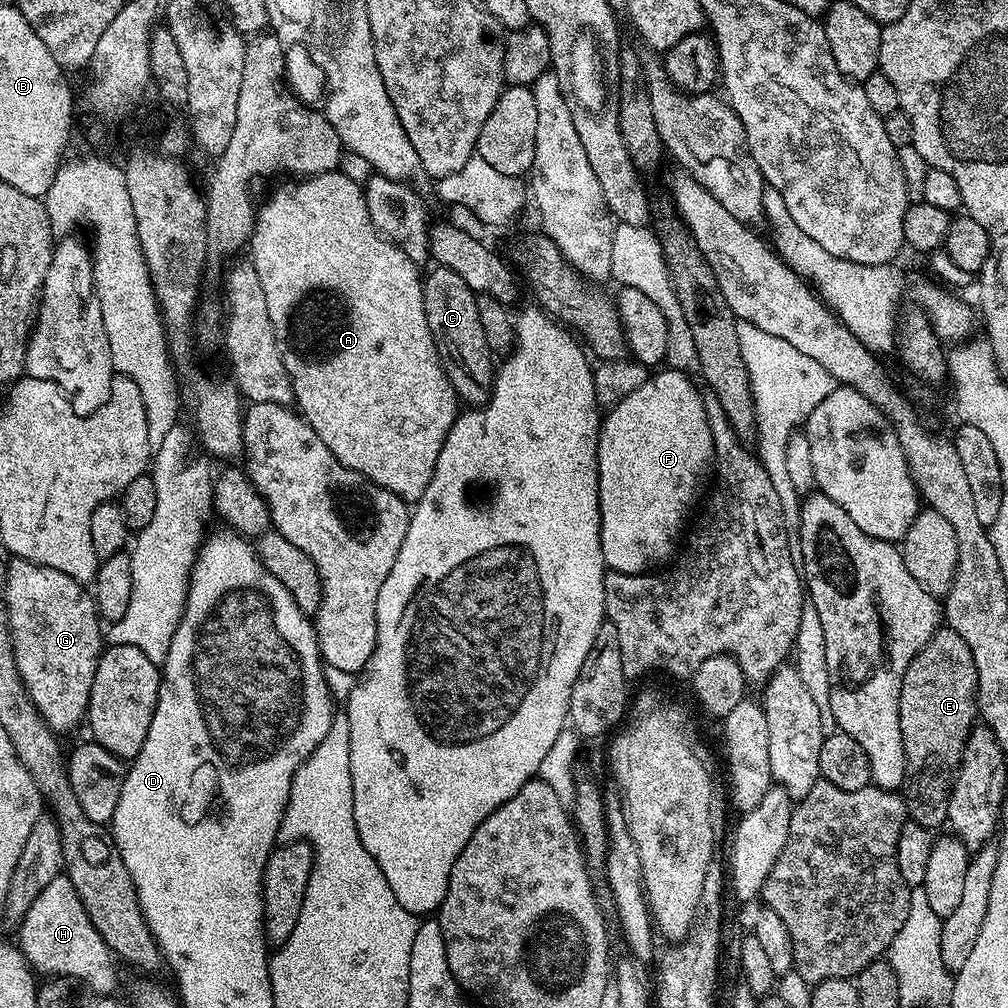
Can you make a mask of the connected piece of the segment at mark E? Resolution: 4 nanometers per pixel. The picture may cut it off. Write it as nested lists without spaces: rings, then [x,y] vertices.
[[[947,626],[937,628],[935,634],[909,659],[906,674],[902,678],[900,691],[900,725],[902,742],[906,754],[906,774],[902,795],[908,808],[909,817],[923,828],[936,830],[948,818],[948,794],[952,791],[952,782],[956,769],[960,767],[962,750],[966,746],[968,733],[978,720],[976,710],[976,683],[978,674],[974,670],[974,658],[970,655],[970,646],[955,630]]]

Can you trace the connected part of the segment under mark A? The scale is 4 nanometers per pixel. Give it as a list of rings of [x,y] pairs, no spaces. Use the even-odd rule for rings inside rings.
[[[342,170],[323,172],[292,183],[296,184],[282,185],[264,205],[259,205],[256,224],[252,228],[250,263],[258,274],[258,282],[262,282],[262,294],[266,294],[266,314],[270,314],[270,327],[276,339],[278,354],[282,358],[282,366],[292,379],[295,407],[307,420],[314,434],[318,434],[318,438],[326,442],[330,454],[334,454],[334,458],[342,462],[342,466],[398,494],[398,498],[406,502],[415,502],[422,498],[422,494],[426,494],[426,486],[430,486],[430,473],[438,460],[438,450],[444,448],[446,434],[452,432],[454,418],[458,415],[456,392],[446,378],[444,367],[440,365],[434,334],[430,334],[430,322],[426,322],[422,274],[400,245],[390,243],[377,232],[366,206],[363,187]]]

